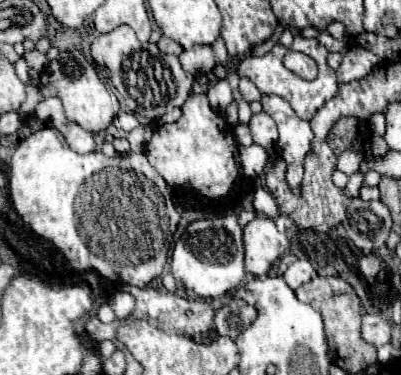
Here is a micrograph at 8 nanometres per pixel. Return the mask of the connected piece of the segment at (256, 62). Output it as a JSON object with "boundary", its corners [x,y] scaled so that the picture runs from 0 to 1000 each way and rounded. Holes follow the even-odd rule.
{"boundary":[[[736,93],[736,109],[721,120],[721,125],[706,125],[706,120],[686,120],[666,147],[656,152],[606,152],[606,163],[596,168],[596,200],[601,205],[621,205],[641,237],[651,248],[666,248],[666,253],[696,253],[706,264],[716,264],[726,275],[726,285],[736,291],[736,301],[751,312],[751,317],[766,317],[776,323],[786,312],[786,301],[830,259],[845,253],[845,216],[840,216],[840,200],[835,189],[815,173],[815,131],[791,109],[791,104],[756,104],[746,93]],[[721,136],[751,136],[751,141],[771,141],[776,157],[791,163],[791,179],[796,179],[796,200],[781,211],[781,216],[766,216],[766,211],[751,211],[746,200],[736,200],[731,189],[721,189],[711,173],[706,173],[706,152],[721,141]]]}

